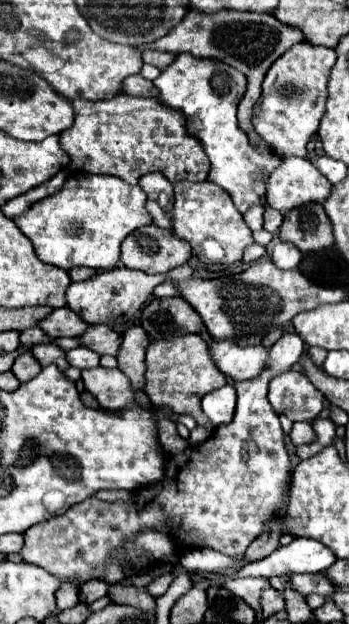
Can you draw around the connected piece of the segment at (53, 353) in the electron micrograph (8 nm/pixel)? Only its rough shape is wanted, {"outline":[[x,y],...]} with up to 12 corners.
{"outline":[[54,342],[36,344],[34,358],[42,364],[56,364],[66,370],[66,352]]}

